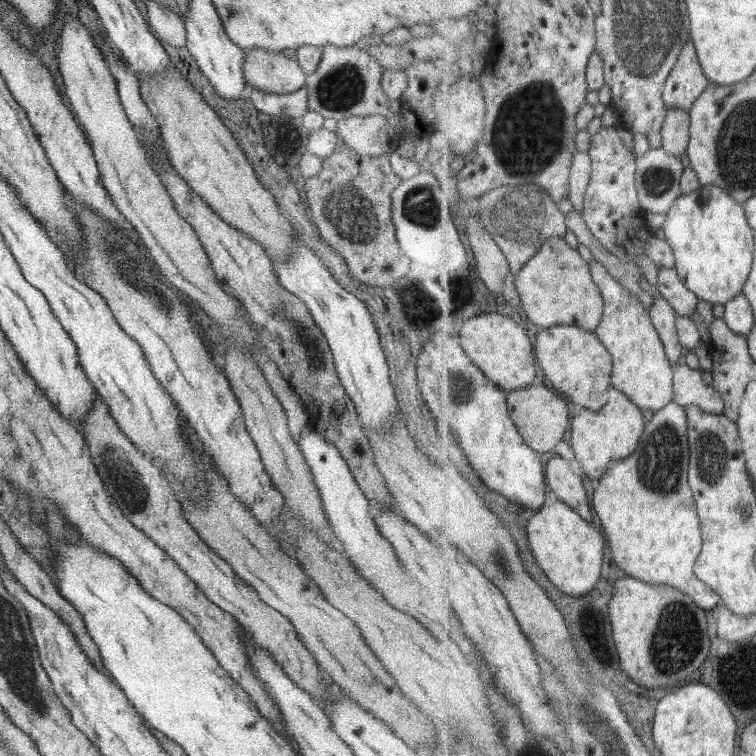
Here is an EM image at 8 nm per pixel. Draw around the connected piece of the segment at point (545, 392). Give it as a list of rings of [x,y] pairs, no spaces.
[[[532,386],[526,390],[510,392],[510,408],[512,416],[518,422],[522,434],[528,440],[528,444],[538,448],[541,453],[554,452],[554,448],[566,438],[566,434],[572,430],[572,408],[570,402],[564,400],[565,395],[556,394],[556,388],[546,386]]]

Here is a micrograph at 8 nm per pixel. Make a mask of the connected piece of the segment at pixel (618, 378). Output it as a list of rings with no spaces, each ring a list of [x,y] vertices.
[[[593,259],[591,265],[594,278],[607,302],[605,319],[596,332],[613,352],[614,386],[628,393],[650,414],[668,407],[677,400],[675,365],[654,322],[651,309],[646,308],[646,304],[630,288],[614,278],[604,262]]]

